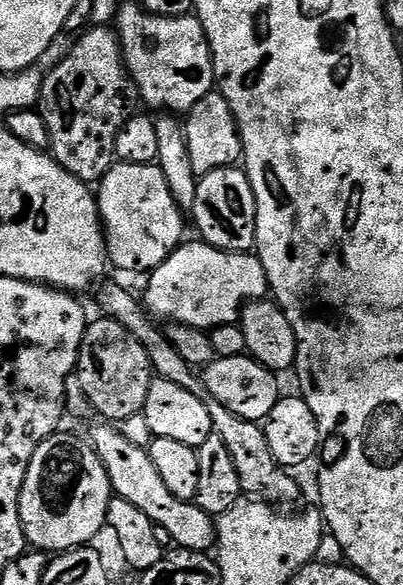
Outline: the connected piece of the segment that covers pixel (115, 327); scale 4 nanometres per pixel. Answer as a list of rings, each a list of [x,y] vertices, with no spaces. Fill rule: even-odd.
[[[91,320],[87,324],[78,356],[76,375],[80,379],[80,387],[84,387],[84,395],[90,400],[91,410],[95,414],[98,412],[102,416],[99,418],[105,419],[107,422],[121,423],[128,420],[129,417],[139,416],[143,407],[146,406],[148,387],[152,380],[152,366],[148,351],[144,351],[141,343],[119,321],[101,320]]]

